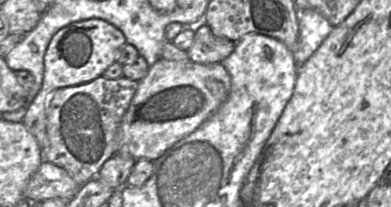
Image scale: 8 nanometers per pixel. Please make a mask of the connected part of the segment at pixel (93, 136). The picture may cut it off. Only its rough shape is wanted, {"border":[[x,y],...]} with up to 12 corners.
{"border":[[139,82],[52,93],[43,162],[79,186],[120,151]]}

